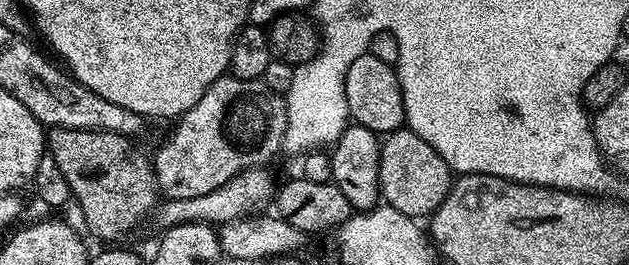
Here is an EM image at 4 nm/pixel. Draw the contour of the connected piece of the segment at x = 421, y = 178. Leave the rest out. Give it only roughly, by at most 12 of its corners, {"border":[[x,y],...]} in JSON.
{"border":[[408,127],[385,134],[381,200],[429,218],[452,174]]}

